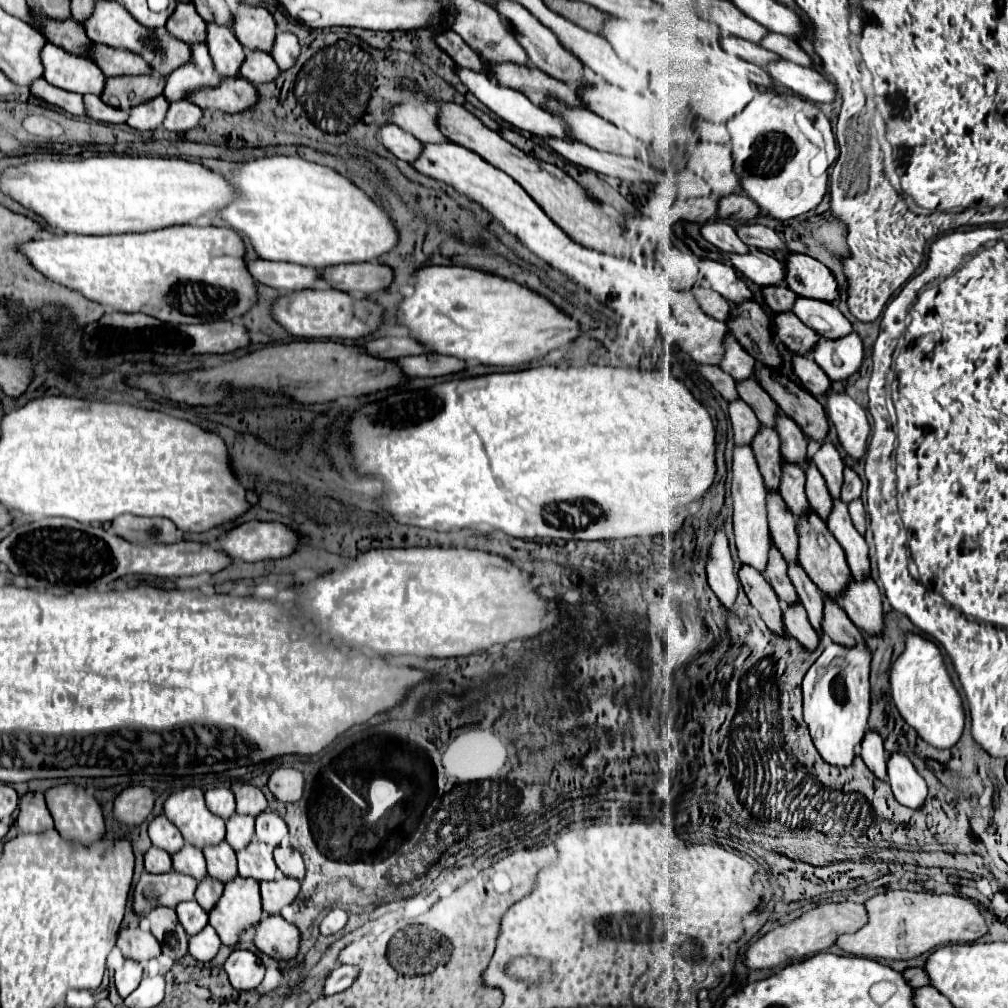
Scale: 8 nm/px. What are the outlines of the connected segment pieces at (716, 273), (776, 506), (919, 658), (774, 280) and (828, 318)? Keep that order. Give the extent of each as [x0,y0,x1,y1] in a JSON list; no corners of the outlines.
[[698,259,752,305],[768,493,798,563],[892,635,964,749],[726,249,786,287],[792,297,854,341]]

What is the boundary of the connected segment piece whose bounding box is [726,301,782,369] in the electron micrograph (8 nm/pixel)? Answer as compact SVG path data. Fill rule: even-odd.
M748 301L748 313L746 315L730 315L726 321L730 323L730 331L736 337L736 341L750 353L758 363L770 369L782 367L782 355L772 343L772 317L768 311L764 311L756 301Z

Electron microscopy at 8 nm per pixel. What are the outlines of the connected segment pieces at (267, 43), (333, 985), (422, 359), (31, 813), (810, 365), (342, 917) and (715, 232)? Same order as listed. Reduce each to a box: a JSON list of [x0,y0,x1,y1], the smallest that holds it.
[[234,1,276,53],[324,965,358,995],[398,355,468,377],[16,793,54,833],[792,357,832,395],[320,909,348,935],[702,221,750,253]]

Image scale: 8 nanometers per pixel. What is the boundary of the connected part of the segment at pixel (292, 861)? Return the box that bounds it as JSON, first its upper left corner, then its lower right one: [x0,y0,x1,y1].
[274,845,304,879]

